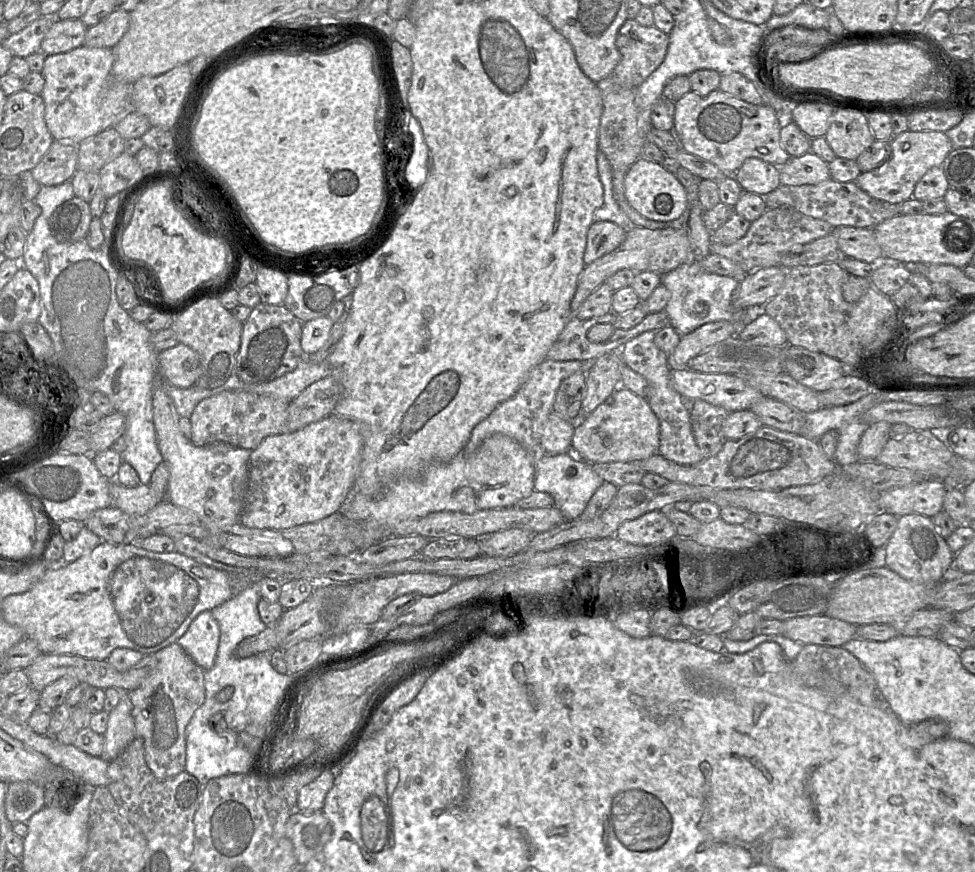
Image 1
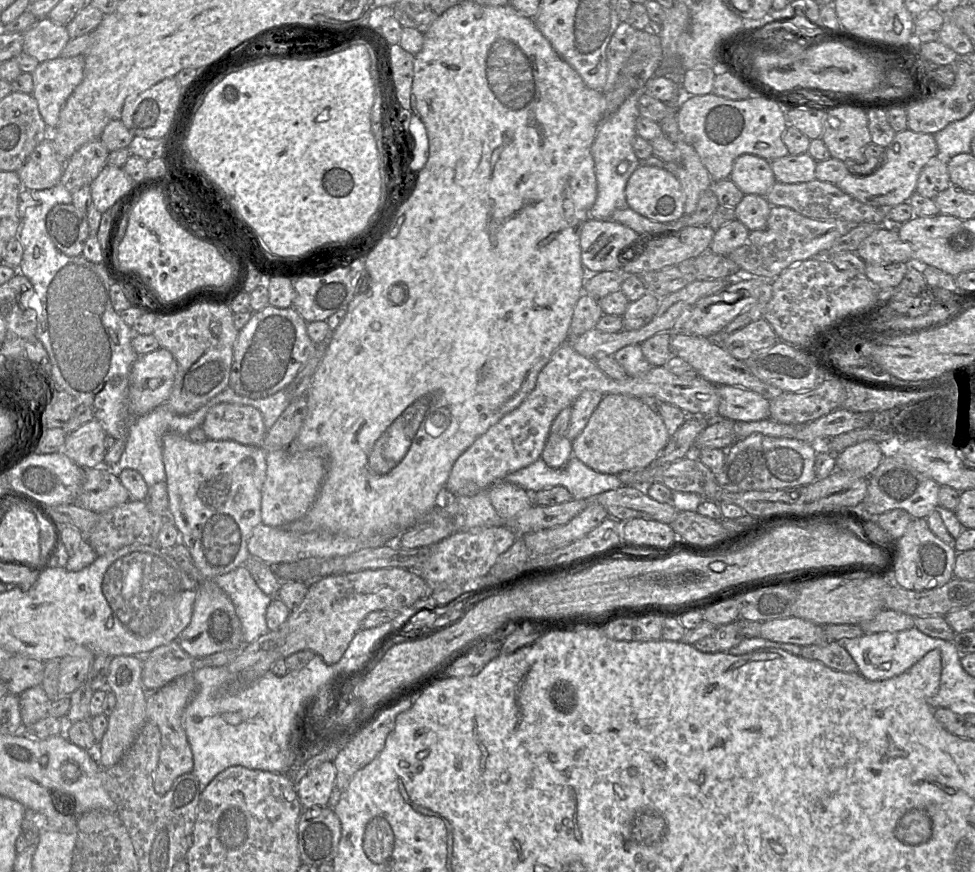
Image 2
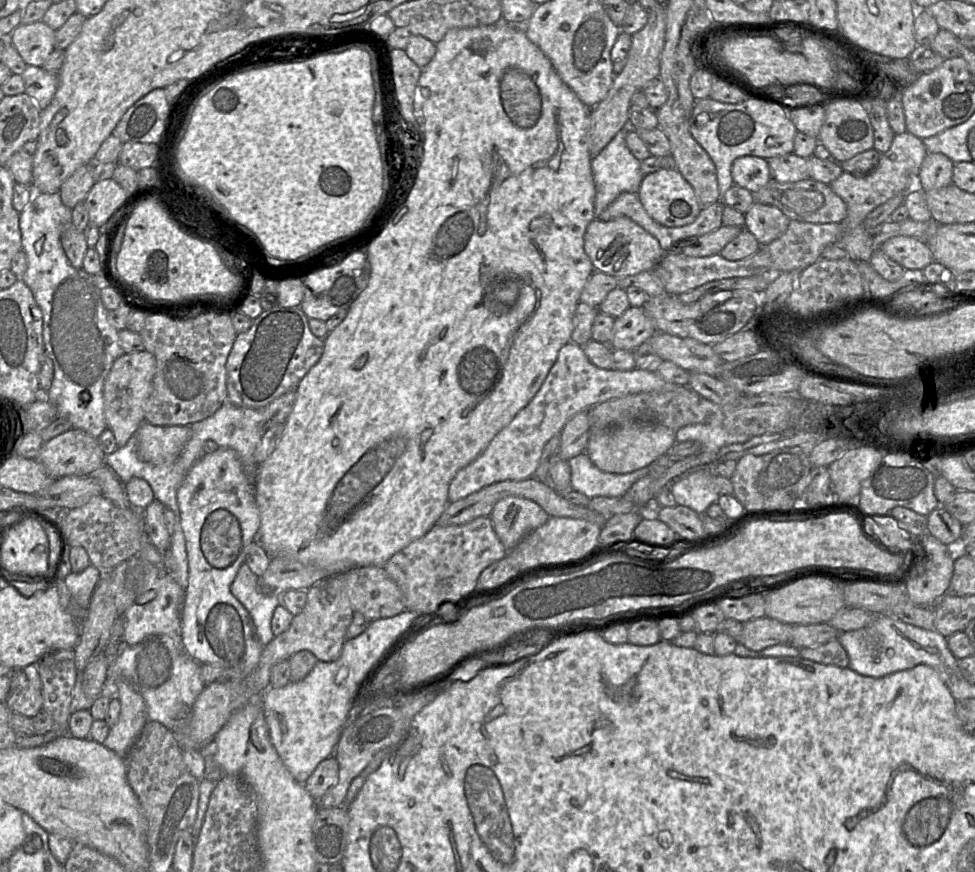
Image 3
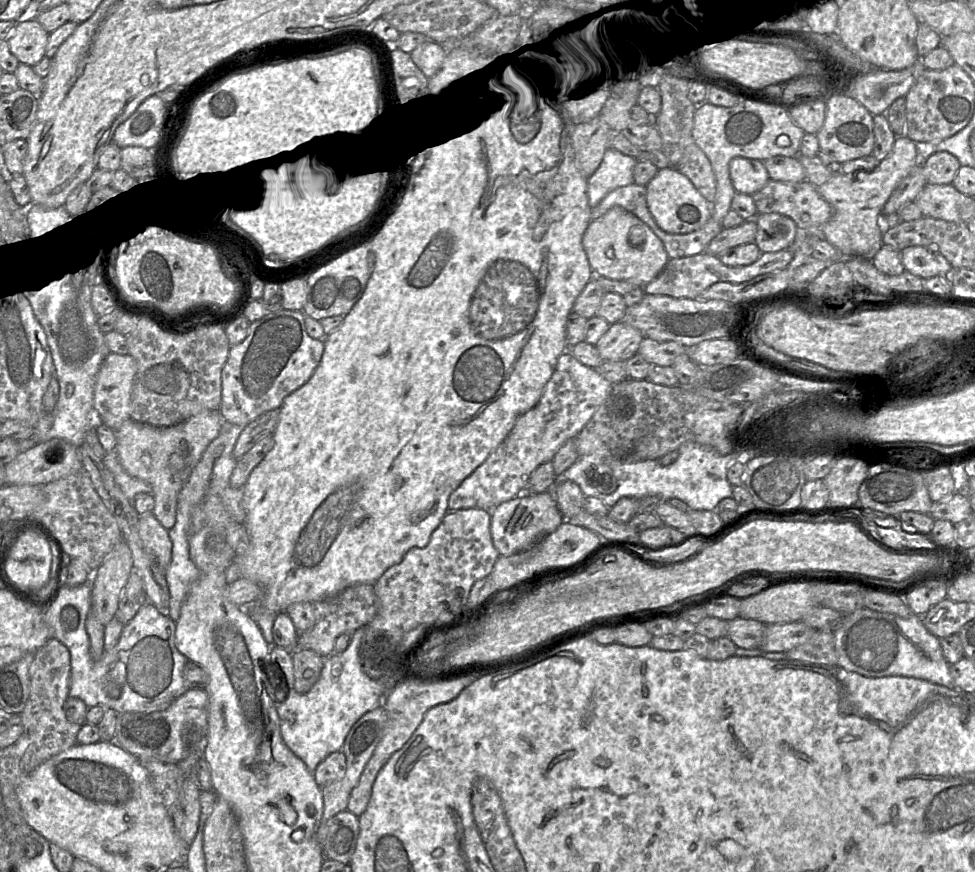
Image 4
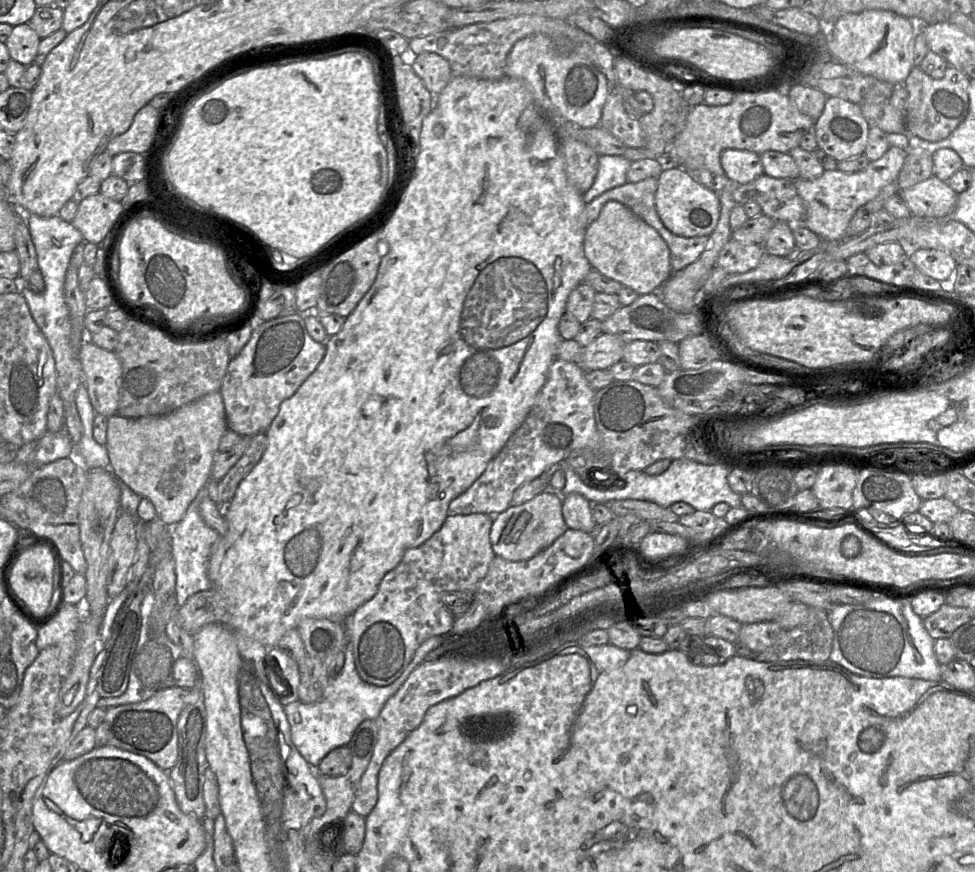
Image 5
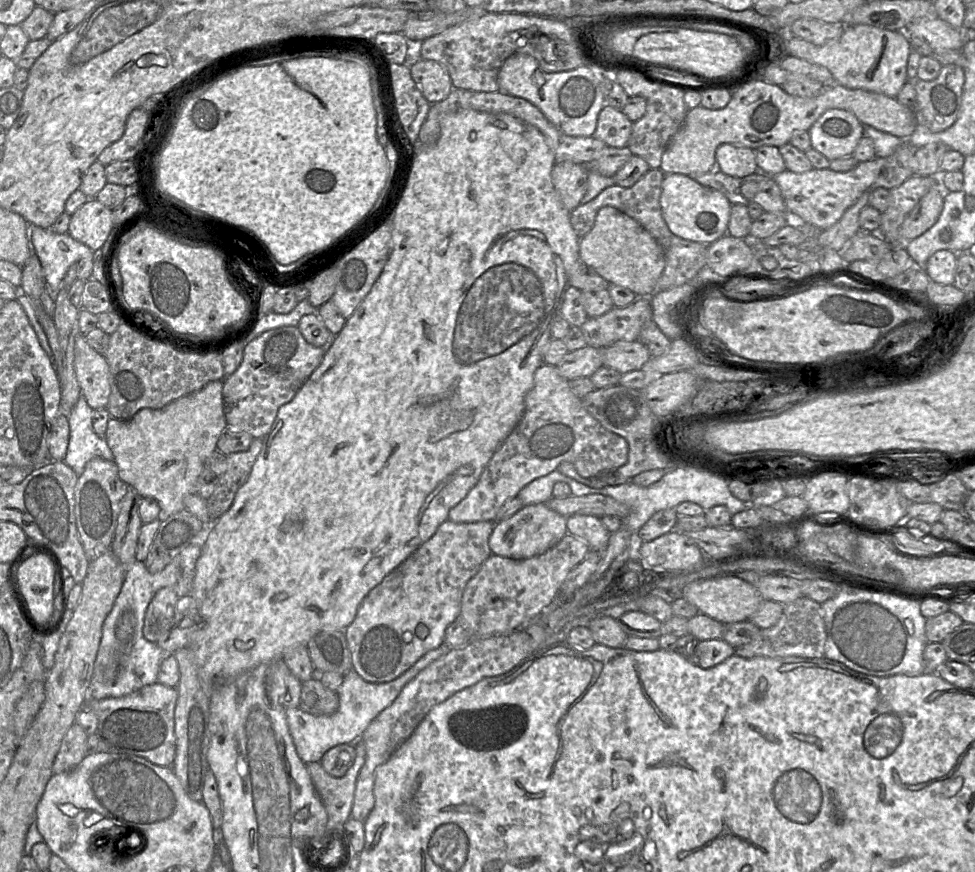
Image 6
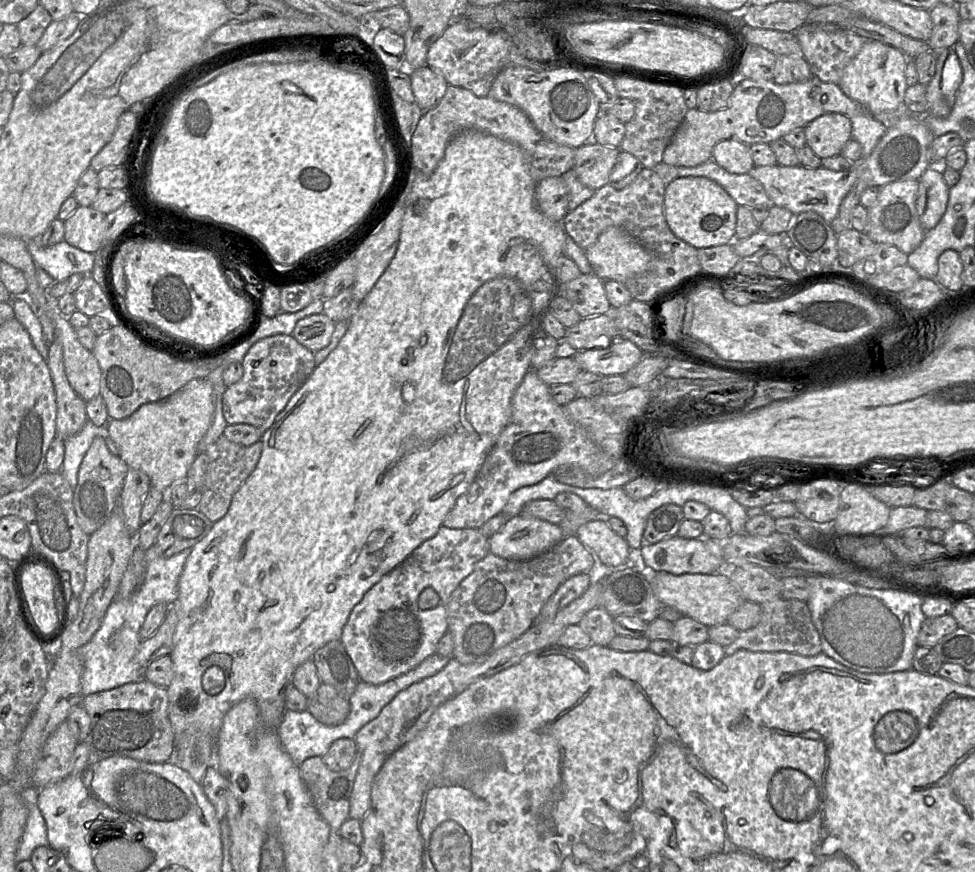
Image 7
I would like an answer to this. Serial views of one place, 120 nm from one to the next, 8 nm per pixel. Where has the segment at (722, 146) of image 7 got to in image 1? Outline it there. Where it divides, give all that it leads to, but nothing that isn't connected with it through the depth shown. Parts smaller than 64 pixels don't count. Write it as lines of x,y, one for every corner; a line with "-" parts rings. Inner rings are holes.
755,157
747,158
733,176
743,191
761,196
781,185
779,168

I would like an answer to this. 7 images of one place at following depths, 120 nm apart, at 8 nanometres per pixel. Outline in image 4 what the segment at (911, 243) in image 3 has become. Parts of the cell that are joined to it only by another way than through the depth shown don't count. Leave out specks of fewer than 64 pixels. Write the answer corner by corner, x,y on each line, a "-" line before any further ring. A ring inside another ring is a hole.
909,246
901,250
901,260
905,270
924,279
951,272
952,266
938,252
923,246

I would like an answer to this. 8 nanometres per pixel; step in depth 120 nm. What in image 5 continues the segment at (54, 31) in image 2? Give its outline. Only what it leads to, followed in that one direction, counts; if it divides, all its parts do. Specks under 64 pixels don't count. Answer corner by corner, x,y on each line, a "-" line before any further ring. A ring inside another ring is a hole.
28,23
13,26
5,41
11,59
25,67
34,62
41,38

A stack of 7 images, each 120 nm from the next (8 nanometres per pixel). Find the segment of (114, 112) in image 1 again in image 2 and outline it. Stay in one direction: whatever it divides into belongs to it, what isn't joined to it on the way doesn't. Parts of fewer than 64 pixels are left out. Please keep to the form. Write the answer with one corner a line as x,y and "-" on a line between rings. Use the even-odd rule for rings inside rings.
84,55
57,57
39,63
31,73
32,95
49,131
55,129
61,108
84,77

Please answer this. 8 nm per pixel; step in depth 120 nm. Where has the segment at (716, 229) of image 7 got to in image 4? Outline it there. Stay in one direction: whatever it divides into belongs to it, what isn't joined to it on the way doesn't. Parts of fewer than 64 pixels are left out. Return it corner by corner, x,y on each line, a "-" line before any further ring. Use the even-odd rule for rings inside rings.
674,167
659,169
646,184
646,200
655,222
667,233
691,233
700,229
712,217
712,203
702,196
688,177

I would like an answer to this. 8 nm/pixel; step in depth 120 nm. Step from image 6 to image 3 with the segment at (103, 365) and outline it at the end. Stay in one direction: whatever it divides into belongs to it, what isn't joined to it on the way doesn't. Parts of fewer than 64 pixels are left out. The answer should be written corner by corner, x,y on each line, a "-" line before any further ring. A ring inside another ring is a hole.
148,351
124,353
115,360
105,379
104,416
107,428
112,431
118,448
125,446
129,438
144,422
145,405
152,392
155,371
155,357

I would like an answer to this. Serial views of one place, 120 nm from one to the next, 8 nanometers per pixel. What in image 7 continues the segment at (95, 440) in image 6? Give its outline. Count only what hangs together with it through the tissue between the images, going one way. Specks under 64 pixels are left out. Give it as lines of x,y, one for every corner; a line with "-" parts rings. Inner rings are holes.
88,419
78,433
64,440
64,460
59,472
68,481
72,489
77,485
81,462
95,437
102,437
109,451
113,455
119,456
119,451
109,436
107,426
95,426
91,420

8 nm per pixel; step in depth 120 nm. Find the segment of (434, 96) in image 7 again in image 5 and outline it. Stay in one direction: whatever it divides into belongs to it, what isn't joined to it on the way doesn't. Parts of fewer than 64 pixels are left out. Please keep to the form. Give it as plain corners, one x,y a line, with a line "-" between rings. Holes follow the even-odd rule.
432,52
419,54
412,67
435,96
439,95
453,78
449,62

